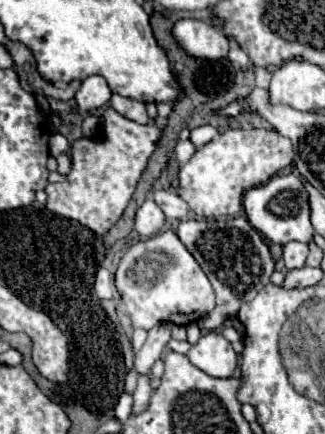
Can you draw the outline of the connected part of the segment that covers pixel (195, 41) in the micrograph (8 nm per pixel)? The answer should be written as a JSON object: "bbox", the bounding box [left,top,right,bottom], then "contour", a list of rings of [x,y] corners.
{"bbox":[174,20,228,60],"contour":[[[178,20],[174,24],[174,36],[190,56],[206,60],[220,60],[228,56],[226,34],[220,28],[206,24],[202,20]]]}

